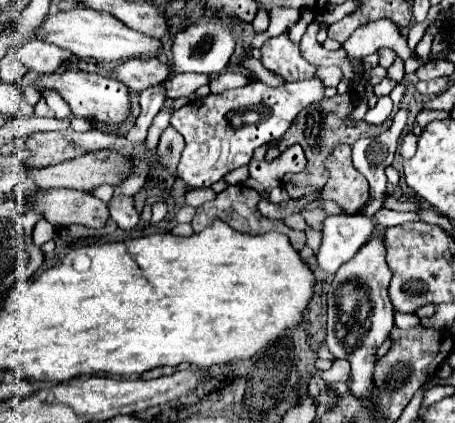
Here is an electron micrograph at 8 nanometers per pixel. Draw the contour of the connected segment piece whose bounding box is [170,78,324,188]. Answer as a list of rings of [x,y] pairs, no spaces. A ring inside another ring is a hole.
[[[320,78],[286,82],[278,88],[252,80],[242,88],[226,90],[218,96],[208,94],[206,98],[194,98],[170,118],[170,124],[186,140],[186,148],[178,164],[178,178],[182,178],[190,188],[212,186],[224,174],[246,166],[258,146],[280,138],[302,108],[320,102],[322,98],[324,82]]]

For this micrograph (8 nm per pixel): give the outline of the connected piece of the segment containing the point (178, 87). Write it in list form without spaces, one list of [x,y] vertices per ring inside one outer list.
[[[178,74],[176,78],[172,78],[172,82],[166,82],[166,90],[168,90],[168,98],[182,98],[182,96],[192,96],[200,86],[208,84],[210,76],[208,74]]]

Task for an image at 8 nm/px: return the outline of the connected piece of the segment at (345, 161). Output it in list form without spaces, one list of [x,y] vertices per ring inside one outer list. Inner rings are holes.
[[[340,144],[328,158],[330,178],[324,186],[324,200],[334,200],[348,214],[358,214],[368,200],[368,182],[352,164],[352,146]]]

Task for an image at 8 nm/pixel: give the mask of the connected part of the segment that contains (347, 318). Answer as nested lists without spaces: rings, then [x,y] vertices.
[[[376,228],[370,240],[356,252],[356,256],[340,266],[328,288],[328,336],[326,346],[334,358],[350,362],[352,372],[348,378],[350,392],[368,402],[374,390],[376,352],[394,328],[394,308],[388,298],[390,268],[386,264],[384,230]]]

